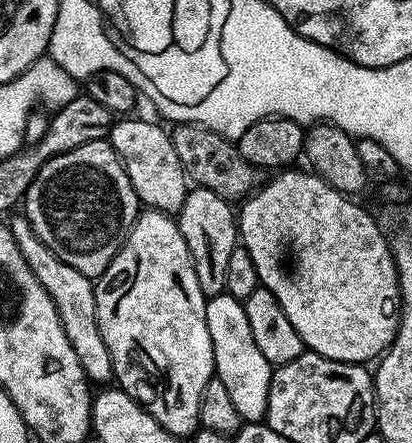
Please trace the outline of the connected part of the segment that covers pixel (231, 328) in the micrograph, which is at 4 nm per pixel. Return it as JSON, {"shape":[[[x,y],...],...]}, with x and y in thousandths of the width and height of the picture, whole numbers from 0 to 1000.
{"shape":[[[519,664],[498,684],[502,695],[502,749],[512,749],[512,786],[517,788],[517,831],[522,851],[541,862],[587,955],[633,953],[648,930],[648,898],[658,885],[658,858],[667,828],[653,819],[648,804],[629,795],[619,777],[619,758],[609,758],[609,731],[600,725],[595,686],[558,664]]]}

